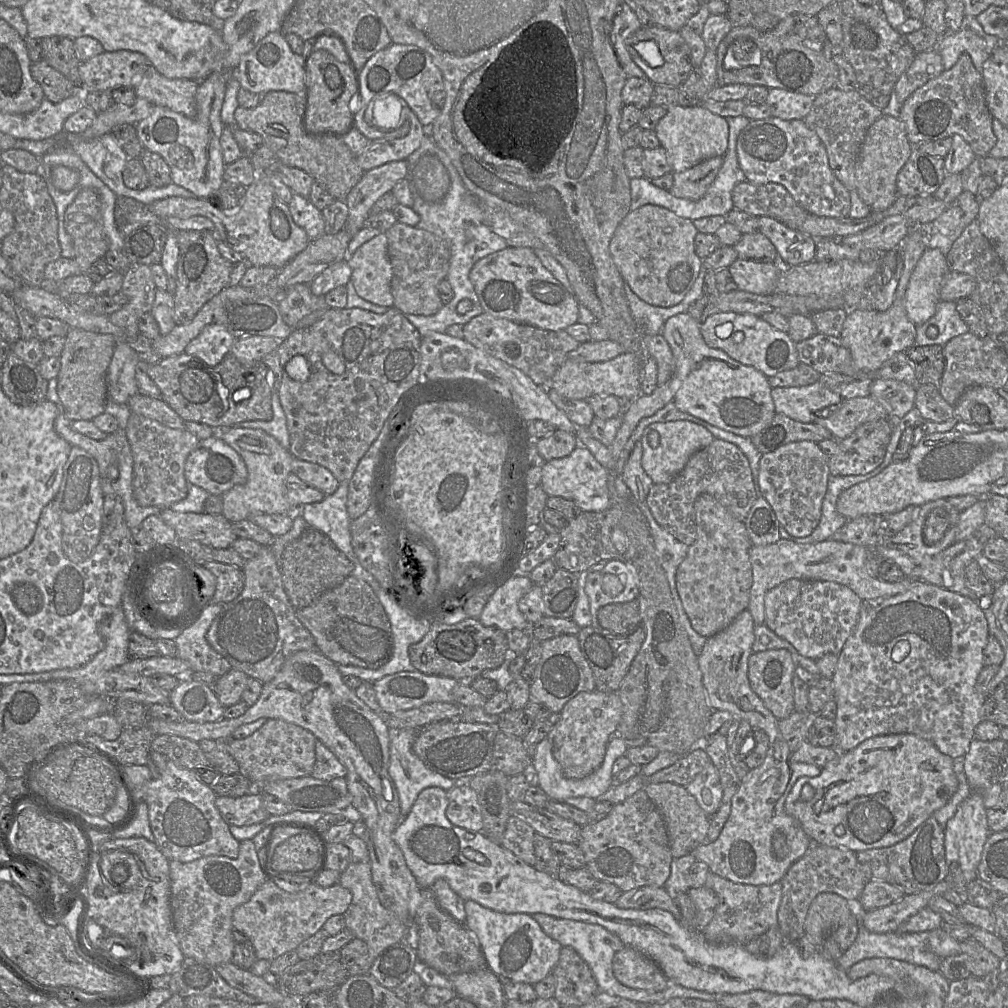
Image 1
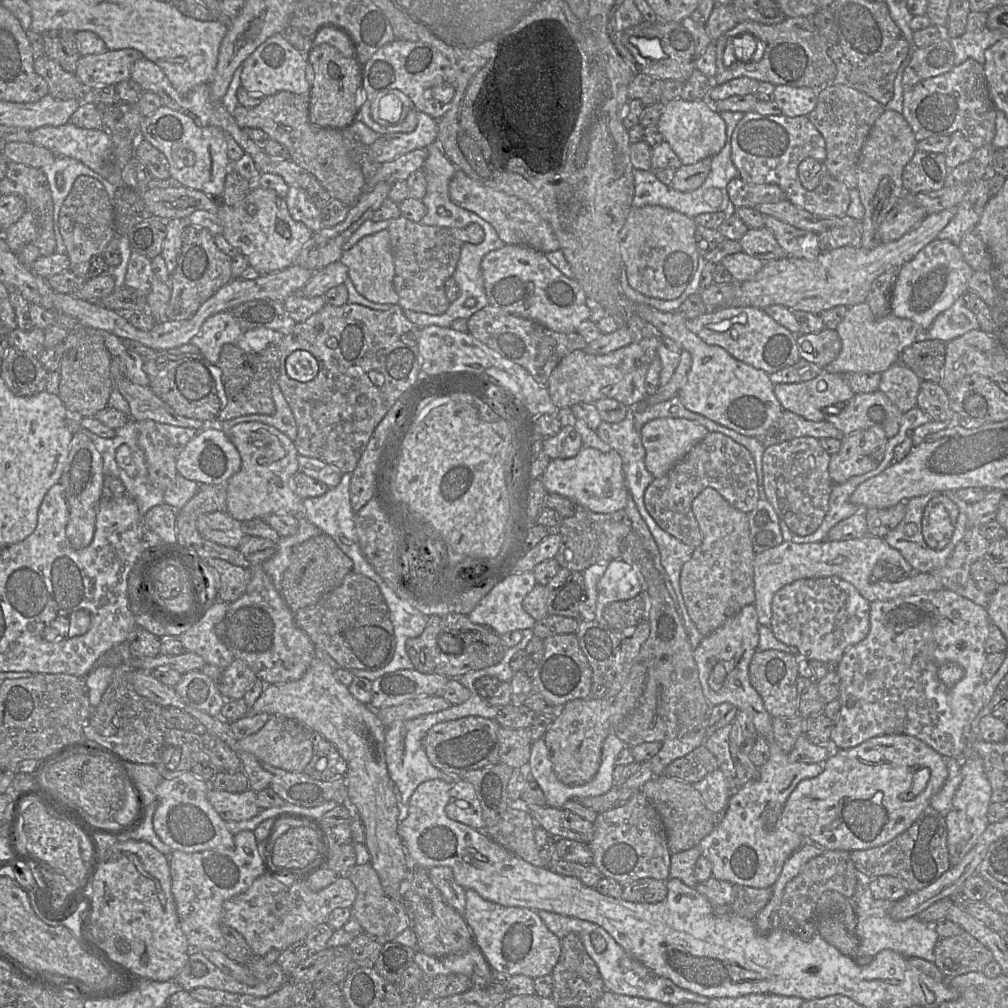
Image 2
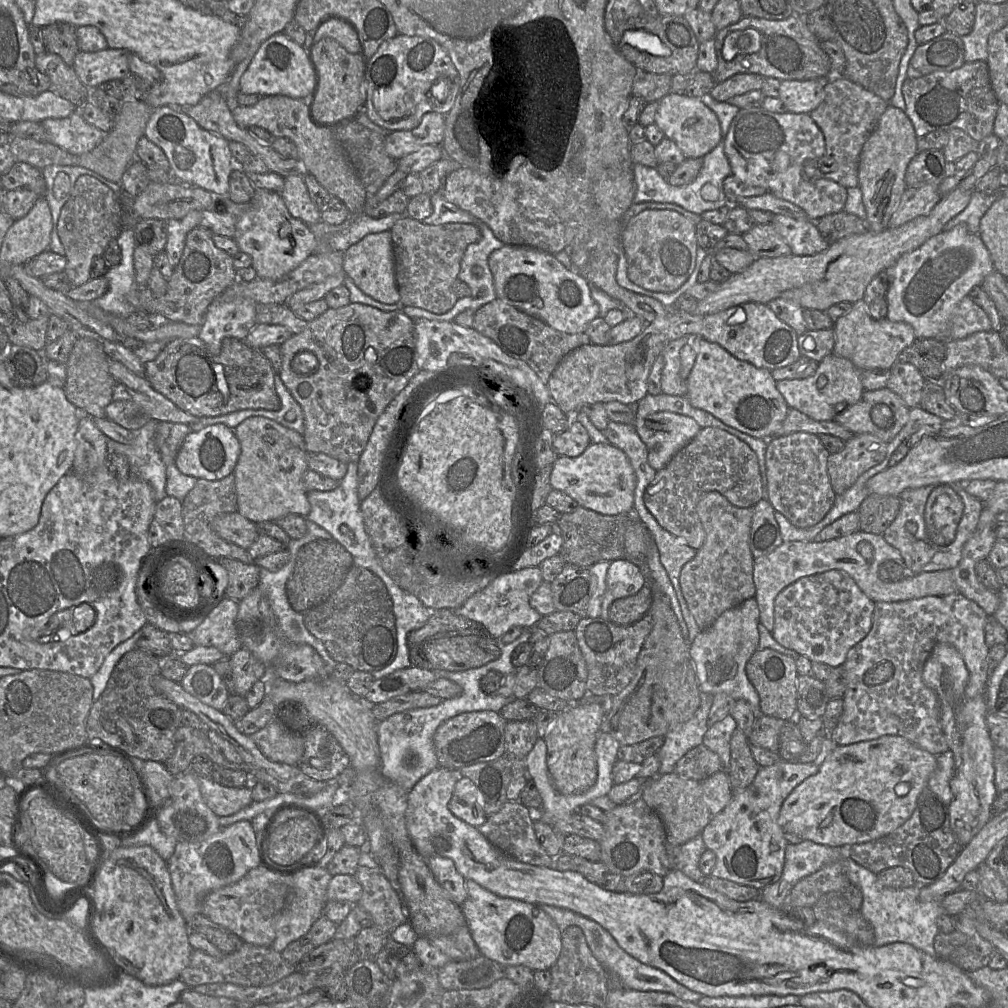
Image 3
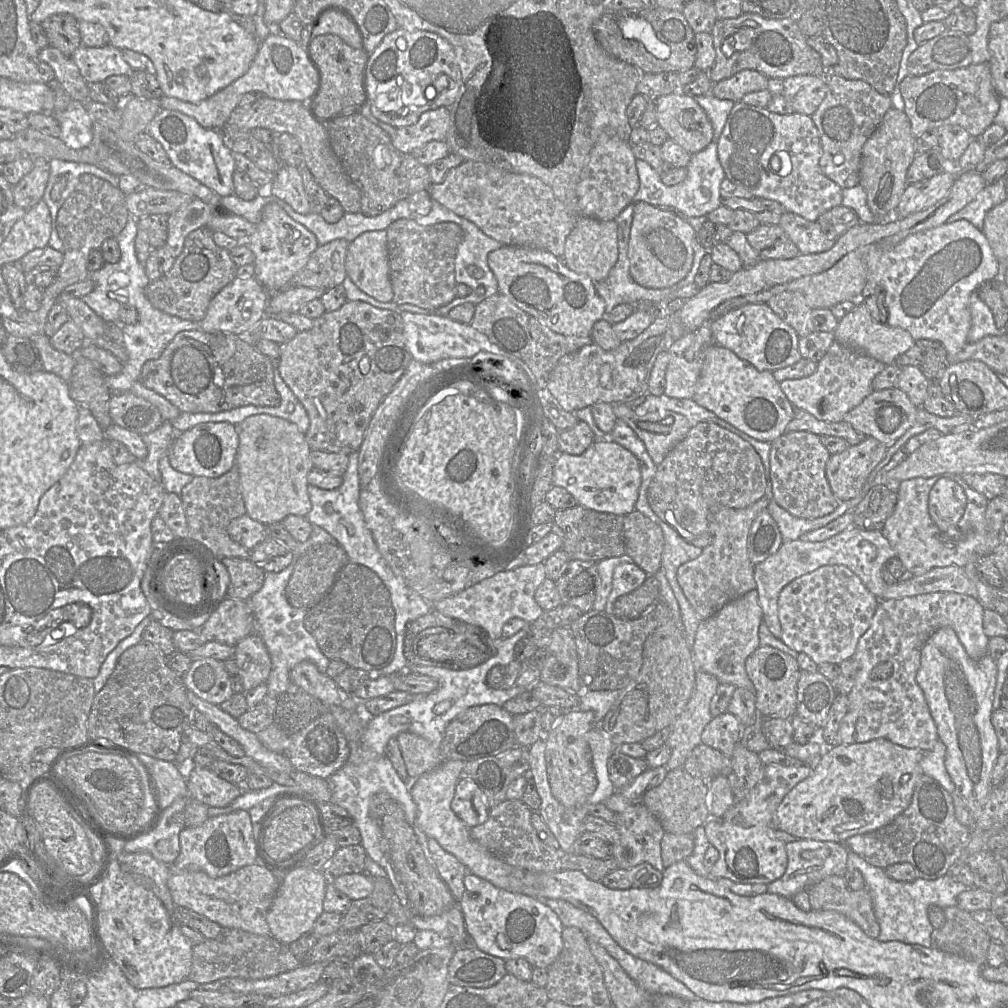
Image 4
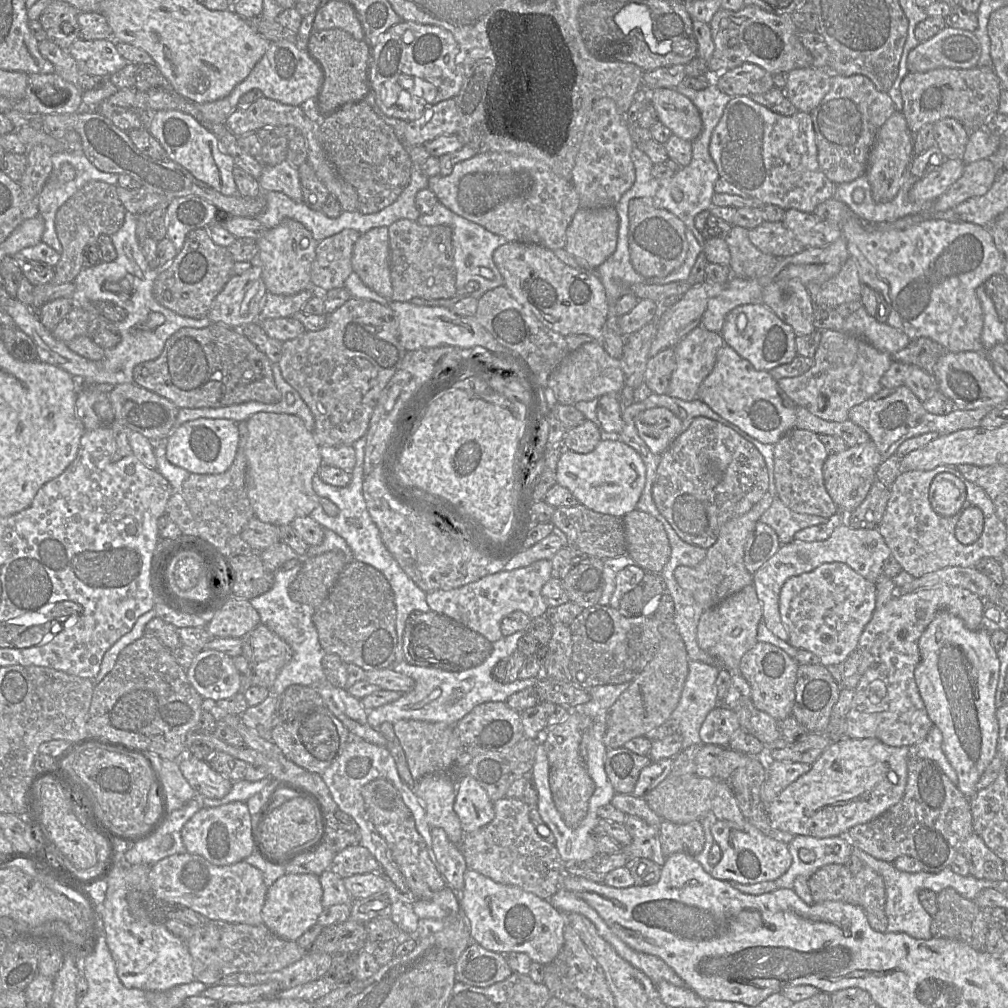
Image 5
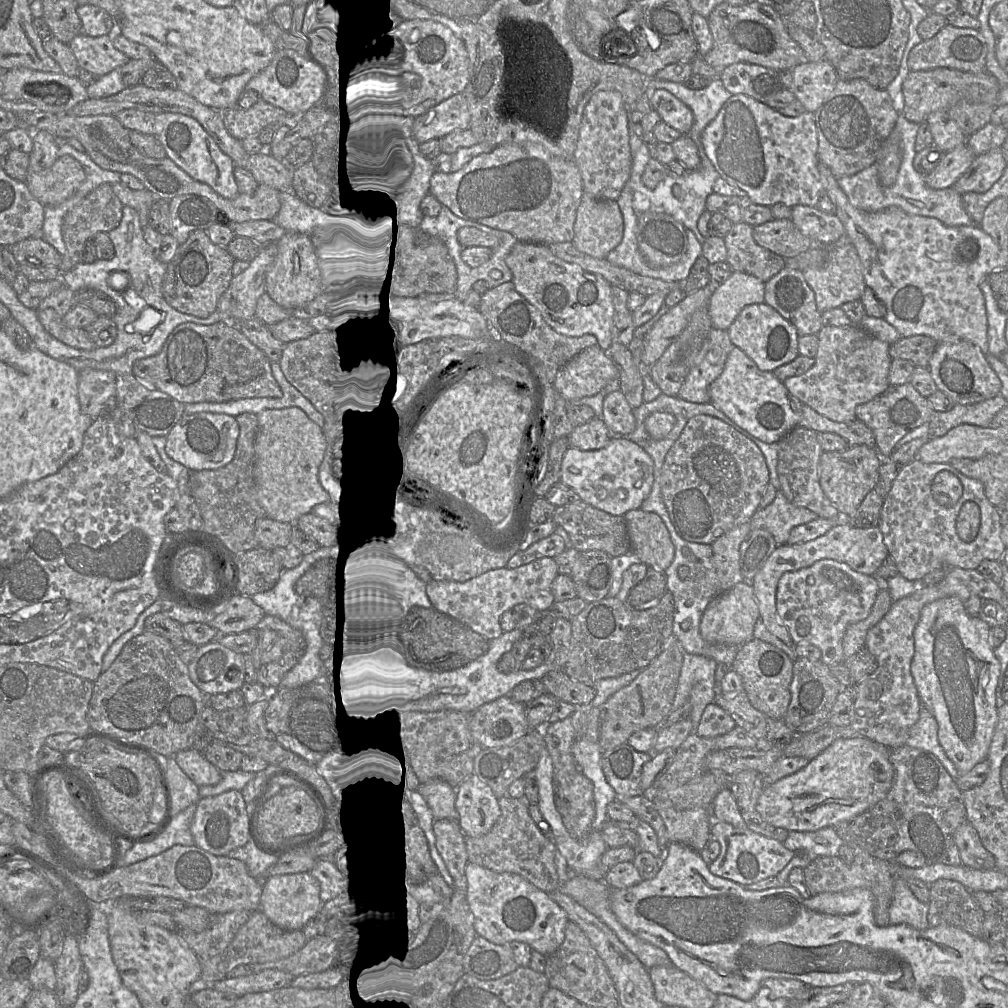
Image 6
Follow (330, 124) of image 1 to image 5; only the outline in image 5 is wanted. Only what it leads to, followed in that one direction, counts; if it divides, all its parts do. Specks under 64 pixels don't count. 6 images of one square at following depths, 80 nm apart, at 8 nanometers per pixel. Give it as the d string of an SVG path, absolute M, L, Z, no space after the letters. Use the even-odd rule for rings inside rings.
M334 28L312 34L308 42L312 55L321 65L324 73L324 85L311 106L313 112L326 117L348 103L365 101L369 92L369 65L371 45L366 40L356 40L346 31Z

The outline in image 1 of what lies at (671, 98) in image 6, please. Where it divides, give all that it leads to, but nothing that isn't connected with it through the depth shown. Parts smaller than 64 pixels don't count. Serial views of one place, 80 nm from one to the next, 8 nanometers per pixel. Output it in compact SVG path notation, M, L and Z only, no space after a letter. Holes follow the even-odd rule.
M674 104L667 108L666 114L657 123L655 133L660 146L666 151L672 172L681 172L707 159L723 157L728 146L729 126L726 118L702 105L683 107Z

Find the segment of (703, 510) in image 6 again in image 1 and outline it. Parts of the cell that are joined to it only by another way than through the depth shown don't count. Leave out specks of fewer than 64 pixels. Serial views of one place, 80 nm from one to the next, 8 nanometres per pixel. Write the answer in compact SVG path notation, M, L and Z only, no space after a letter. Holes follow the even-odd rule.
M714 439L710 445L695 452L683 470L670 482L653 484L648 496L647 505L657 523L677 540L692 545L697 537L694 503L703 493L710 494L723 505L736 519L744 521L757 499L749 461L739 447L731 442Z

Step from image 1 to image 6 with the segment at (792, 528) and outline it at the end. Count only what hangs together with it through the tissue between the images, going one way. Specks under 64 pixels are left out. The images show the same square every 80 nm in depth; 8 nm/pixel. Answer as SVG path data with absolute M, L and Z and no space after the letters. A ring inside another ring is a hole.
M797 425L778 443L777 475L780 491L785 498L796 507L814 512L818 518L836 519L839 512L824 495L819 484L818 465L823 449L817 440L817 432Z

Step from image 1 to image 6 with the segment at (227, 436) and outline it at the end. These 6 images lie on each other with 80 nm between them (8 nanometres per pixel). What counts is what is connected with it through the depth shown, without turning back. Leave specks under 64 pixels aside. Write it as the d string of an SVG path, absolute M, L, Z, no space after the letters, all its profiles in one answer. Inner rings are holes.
M297 407L264 410L257 414L258 429L254 441L253 475L257 499L265 516L283 523L294 524L301 516L311 513L312 508L325 502L326 495L318 480L320 466L328 456L328 442L322 428L312 422Z

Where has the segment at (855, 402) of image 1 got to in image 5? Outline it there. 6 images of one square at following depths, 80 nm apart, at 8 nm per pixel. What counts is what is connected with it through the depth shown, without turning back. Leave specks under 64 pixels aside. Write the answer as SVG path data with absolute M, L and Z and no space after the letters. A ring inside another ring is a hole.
M903 384L894 388L882 387L867 400L852 407L848 420L863 428L876 444L881 455L884 455L895 441L920 422L925 413L923 402Z

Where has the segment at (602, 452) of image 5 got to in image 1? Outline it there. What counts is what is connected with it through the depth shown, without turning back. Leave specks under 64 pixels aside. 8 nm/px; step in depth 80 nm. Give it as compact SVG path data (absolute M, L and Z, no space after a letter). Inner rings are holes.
M578 445L568 456L545 462L540 486L548 496L570 500L581 511L603 511L611 505L608 489L609 475L609 471L594 458L586 447Z

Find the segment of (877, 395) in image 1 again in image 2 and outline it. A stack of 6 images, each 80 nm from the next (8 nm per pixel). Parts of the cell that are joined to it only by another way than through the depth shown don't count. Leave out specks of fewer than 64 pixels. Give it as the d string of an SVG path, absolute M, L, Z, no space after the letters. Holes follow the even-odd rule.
M894 363L881 373L878 390L904 414L917 407L917 397L922 380L907 366Z

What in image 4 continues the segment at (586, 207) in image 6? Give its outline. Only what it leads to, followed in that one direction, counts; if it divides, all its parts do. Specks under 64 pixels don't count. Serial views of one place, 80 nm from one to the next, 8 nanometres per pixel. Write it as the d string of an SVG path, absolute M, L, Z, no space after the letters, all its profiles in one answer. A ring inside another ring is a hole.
M580 216L566 238L563 261L572 271L585 274L595 283L605 280L618 258L618 224Z

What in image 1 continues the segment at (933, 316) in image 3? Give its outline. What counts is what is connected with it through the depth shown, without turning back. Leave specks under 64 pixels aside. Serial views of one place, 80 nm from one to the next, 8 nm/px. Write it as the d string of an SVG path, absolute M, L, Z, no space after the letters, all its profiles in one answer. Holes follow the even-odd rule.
M927 247L918 260L905 293L907 316L915 325L928 321L936 311L941 284L950 271L946 255Z

